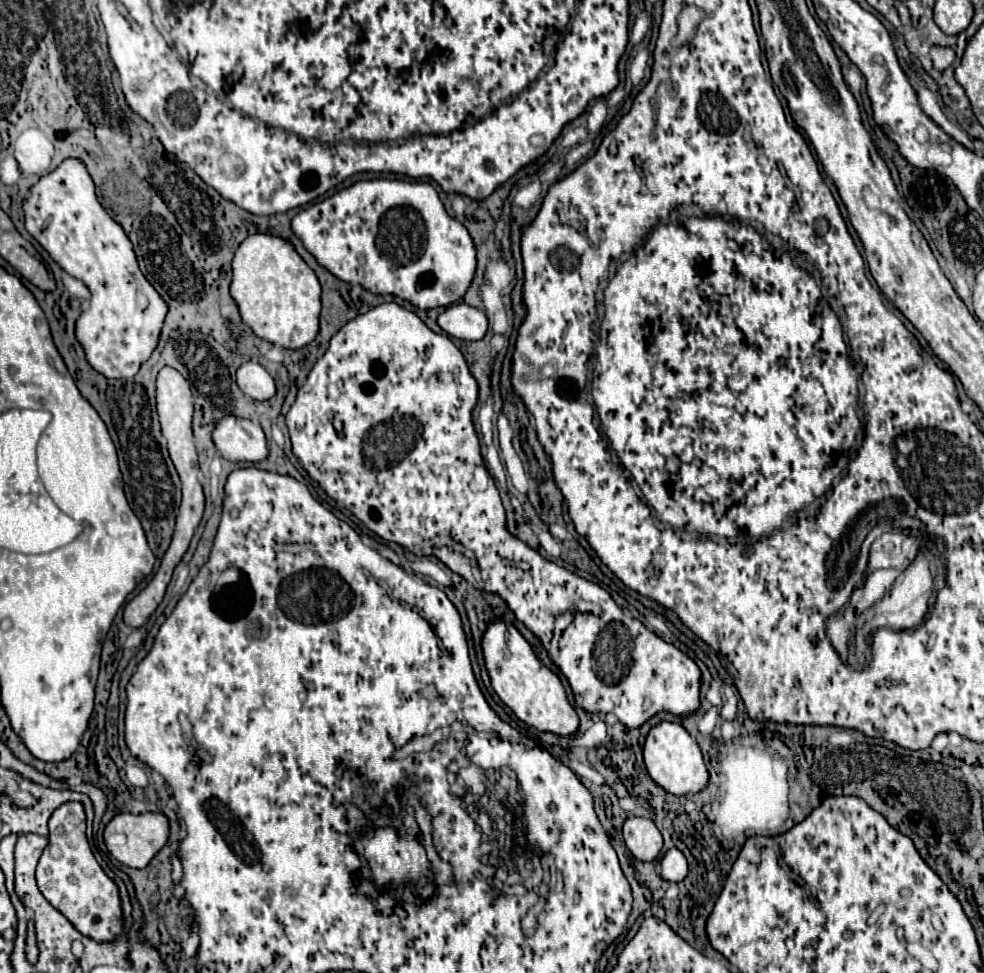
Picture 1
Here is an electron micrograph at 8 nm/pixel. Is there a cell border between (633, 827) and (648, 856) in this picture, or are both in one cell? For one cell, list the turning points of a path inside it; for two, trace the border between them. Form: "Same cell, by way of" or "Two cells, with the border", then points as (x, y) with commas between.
Same cell, by way of (640, 842)

